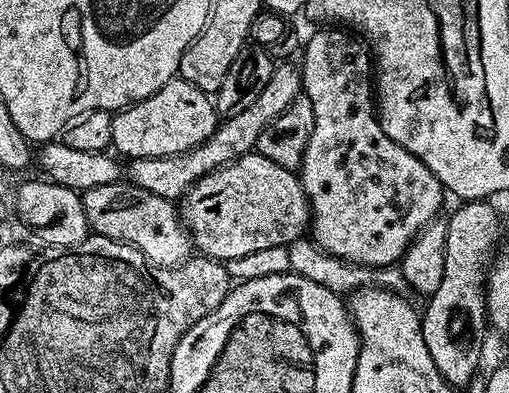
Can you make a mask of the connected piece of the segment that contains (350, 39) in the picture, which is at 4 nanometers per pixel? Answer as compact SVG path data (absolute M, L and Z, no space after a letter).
M324 26L321 32L316 32L308 40L308 45L304 48L304 61L299 61L298 67L302 77L302 92L310 98L314 106L314 130L310 134L310 142L306 146L306 154L302 158L298 175L300 184L304 188L304 193L308 199L308 210L310 213L310 239L322 251L328 252L332 256L346 260L351 264L361 264L370 268L386 268L399 265L406 254L407 248L411 246L415 238L433 219L441 215L440 207L444 204L446 193L444 187L430 174L430 166L426 166L410 150L402 150L398 142L390 139L382 130L378 119L377 109L374 107L374 76L370 71L370 52L367 47L355 35L347 31L339 32L336 26Z

